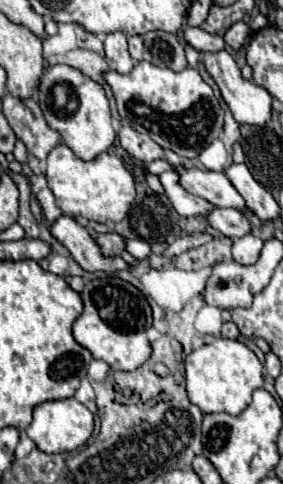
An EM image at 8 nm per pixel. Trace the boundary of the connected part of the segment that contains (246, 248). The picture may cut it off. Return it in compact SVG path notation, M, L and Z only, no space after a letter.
M249 234L249 236L241 236L237 240L233 240L233 260L237 260L239 264L255 264L259 260L263 248L263 240Z

